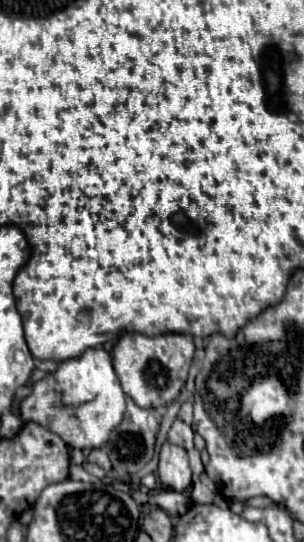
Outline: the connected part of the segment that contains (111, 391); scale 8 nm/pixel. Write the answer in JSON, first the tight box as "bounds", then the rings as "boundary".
{"bounds":[20,348,126,450],"boundary":[[[88,348],[80,358],[60,362],[54,372],[46,374],[42,380],[38,380],[34,384],[32,394],[20,402],[20,418],[24,422],[30,422],[30,420],[38,422],[44,428],[56,432],[72,448],[92,450],[92,448],[100,448],[102,444],[106,444],[110,432],[120,424],[120,420],[124,416],[124,408],[126,408],[124,392],[122,392],[116,372],[114,372],[112,356],[104,348]]]}

